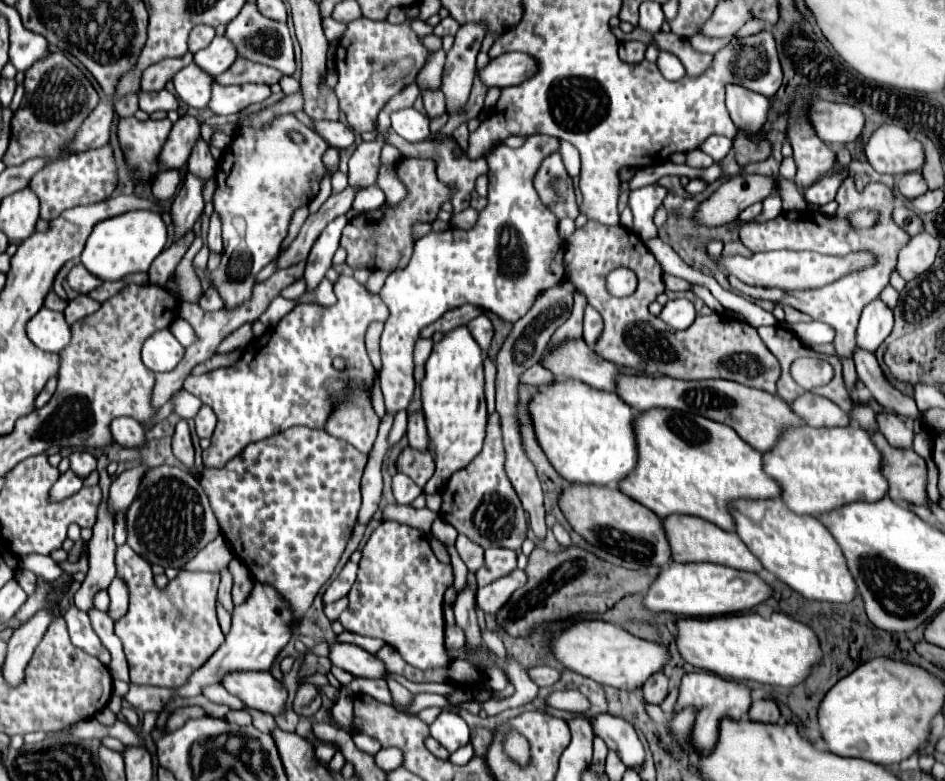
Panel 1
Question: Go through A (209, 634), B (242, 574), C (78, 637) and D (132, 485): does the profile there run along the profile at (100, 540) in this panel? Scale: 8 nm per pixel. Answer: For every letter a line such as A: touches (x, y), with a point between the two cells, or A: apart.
A: touches (115, 561)
B: apart
C: touches (81, 609)
D: touches (108, 506)

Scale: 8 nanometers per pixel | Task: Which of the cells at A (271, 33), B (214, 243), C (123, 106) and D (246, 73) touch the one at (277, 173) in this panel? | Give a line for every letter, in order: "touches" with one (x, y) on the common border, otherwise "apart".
A: apart
B: touches (220, 231)
C: apart
D: apart

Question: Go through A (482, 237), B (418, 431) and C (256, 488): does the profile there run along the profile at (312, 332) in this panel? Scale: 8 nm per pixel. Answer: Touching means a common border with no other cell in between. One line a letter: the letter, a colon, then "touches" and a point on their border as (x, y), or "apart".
A: touches (385, 306)
B: apart
C: touches (263, 439)

